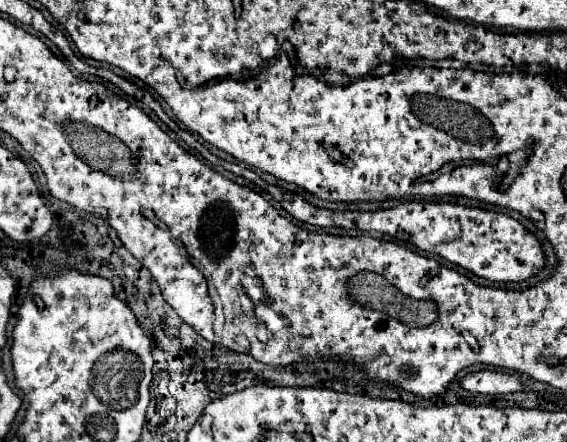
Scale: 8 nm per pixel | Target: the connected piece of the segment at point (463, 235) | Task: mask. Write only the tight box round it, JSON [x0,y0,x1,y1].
[282,197,546,283]

